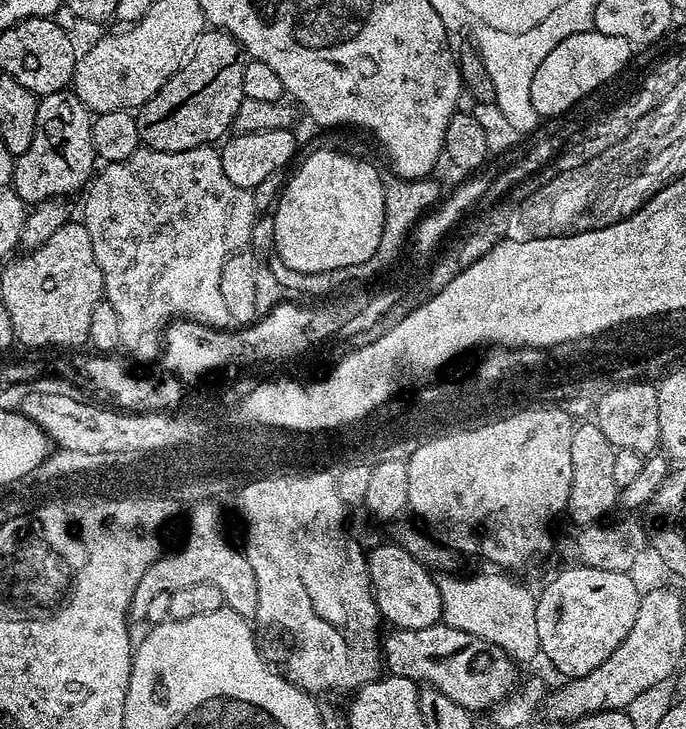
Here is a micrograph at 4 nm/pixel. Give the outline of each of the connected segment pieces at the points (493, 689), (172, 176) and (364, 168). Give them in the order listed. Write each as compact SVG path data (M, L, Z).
M446 623L426 626L422 630L392 630L382 640L382 660L394 676L411 676L436 687L458 706L469 710L489 709L500 703L517 687L517 661L489 640Z
M212 146L182 150L181 152L141 150L122 162L105 163L103 167L93 175L87 185L88 197L84 200L82 223L90 234L90 242L94 245L94 258L102 270L104 296L118 313L118 330L122 334L120 348L123 351L128 351L136 360L155 361L162 348L162 337L166 325L177 318L193 320L195 324L207 324L209 328L225 327L229 323L229 318L226 302L222 302L220 275L222 275L222 266L227 262L229 256L241 251L247 245L244 243L252 236L252 227L256 224L256 204L252 201L253 193L247 188L234 186L234 182L230 182L230 178L226 178L226 174L222 170L220 153Z
M328 148L322 149L321 152L312 152L301 162L300 169L289 178L288 185L285 186L284 193L281 194L280 201L276 204L276 217L272 220L272 240L276 243L275 255L290 269L313 276L319 275L320 272L332 272L346 267L358 266L360 263L366 262L378 249L379 238L382 237L383 216L384 180L374 165L367 164L366 161L359 160L356 156L347 156L344 152L331 152Z

